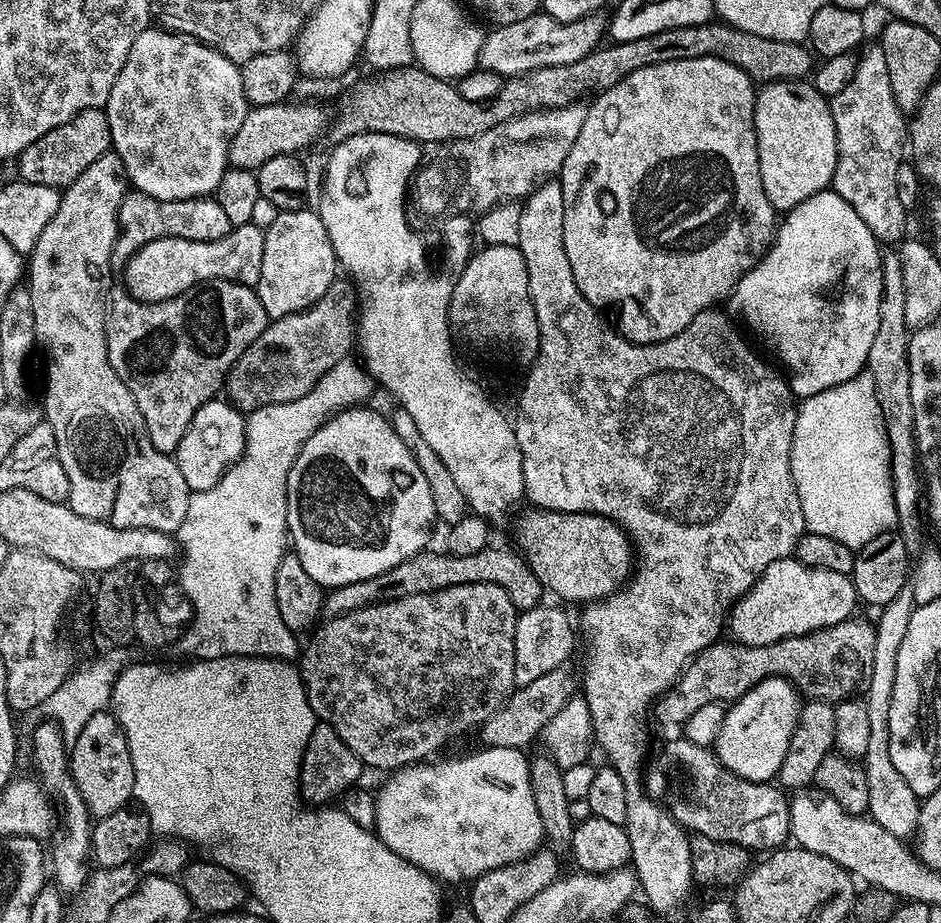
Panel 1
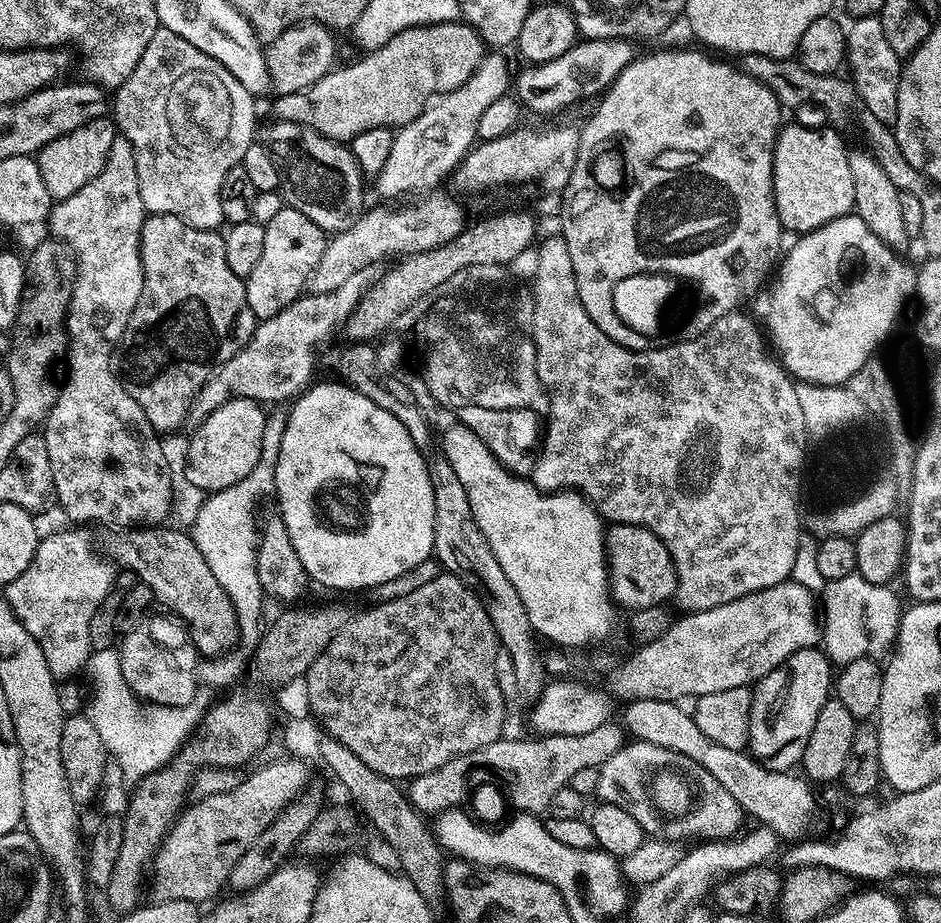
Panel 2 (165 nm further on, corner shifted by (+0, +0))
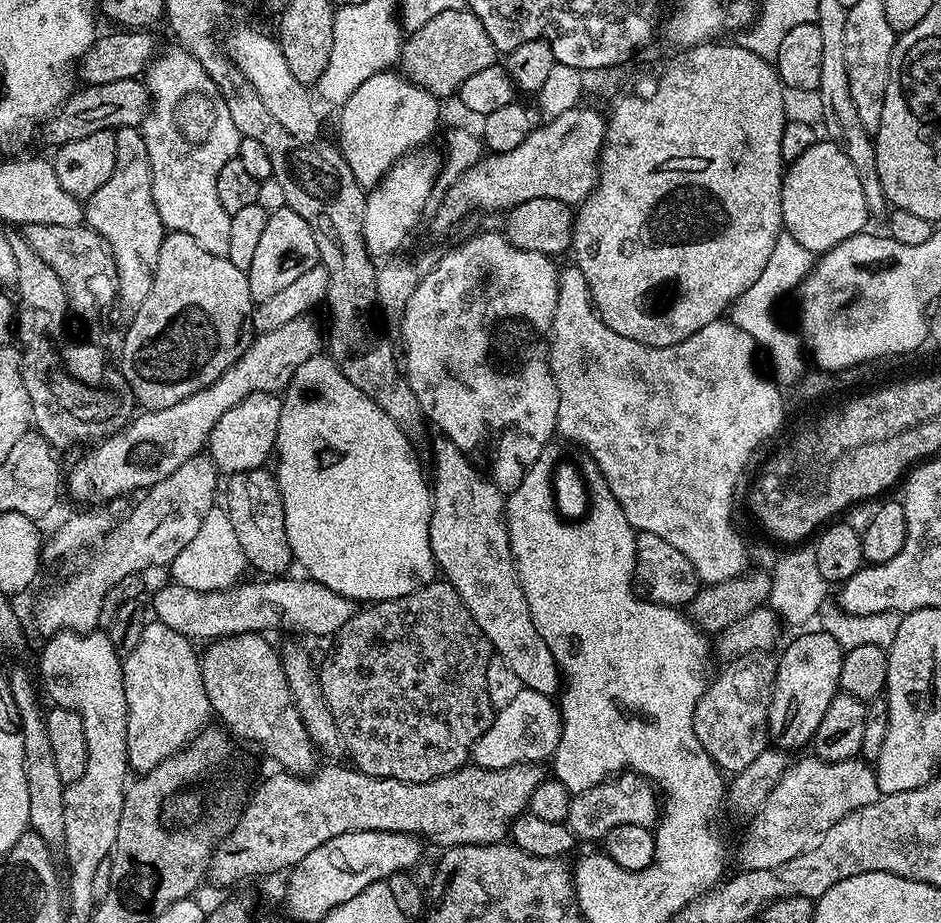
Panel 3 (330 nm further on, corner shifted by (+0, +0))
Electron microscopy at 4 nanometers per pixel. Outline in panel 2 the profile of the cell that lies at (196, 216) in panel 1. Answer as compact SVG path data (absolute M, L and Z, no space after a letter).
M157 212L145 215L144 225L140 231L140 261L144 267L144 292L140 295L138 306L134 306L134 314L130 314L130 322L126 326L124 335L121 336L118 345L118 375L124 382L124 388L142 406L150 426L156 429L157 433L172 432L175 428L180 428L184 424L184 419L189 419L192 411L192 404L195 403L197 396L209 379L221 368L254 334L258 323L254 310L250 310L250 302L246 302L246 286L244 280L230 270L230 262L226 262L226 246L224 245L224 236L219 231L210 228L195 228L187 224L182 218L174 214L158 214Z

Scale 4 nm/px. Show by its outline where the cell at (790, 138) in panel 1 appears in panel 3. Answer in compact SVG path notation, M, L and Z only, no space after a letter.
M828 138L821 139L810 146L802 158L787 165L782 186L782 218L783 231L814 254L826 253L846 242L846 238L865 231L864 223L870 220L866 194L854 162L846 158L839 144Z

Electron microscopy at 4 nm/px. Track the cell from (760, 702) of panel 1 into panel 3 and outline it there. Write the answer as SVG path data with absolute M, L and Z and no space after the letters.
M810 630L801 631L800 632L802 633L801 636L794 637L793 640L790 641L789 644L785 646L784 653L782 653L781 656L778 656L778 663L776 666L776 681L774 682L774 686L772 687L772 701L770 702L770 710L768 711L768 738L769 741L771 741L773 745L775 745L775 747L781 750L793 750L792 748L800 748L803 746L803 744L805 747L805 745L807 745L809 741L811 741L812 735L814 734L814 730L818 730L818 722L822 722L822 714L826 714L826 706L830 706L830 702L832 701L832 699L835 698L840 686L840 671L842 670L842 662L844 661L844 652L840 648L838 642L836 642L834 638L832 638L830 634L828 634L826 631L823 630L817 630L817 632L806 632L806 631L810 631Z

